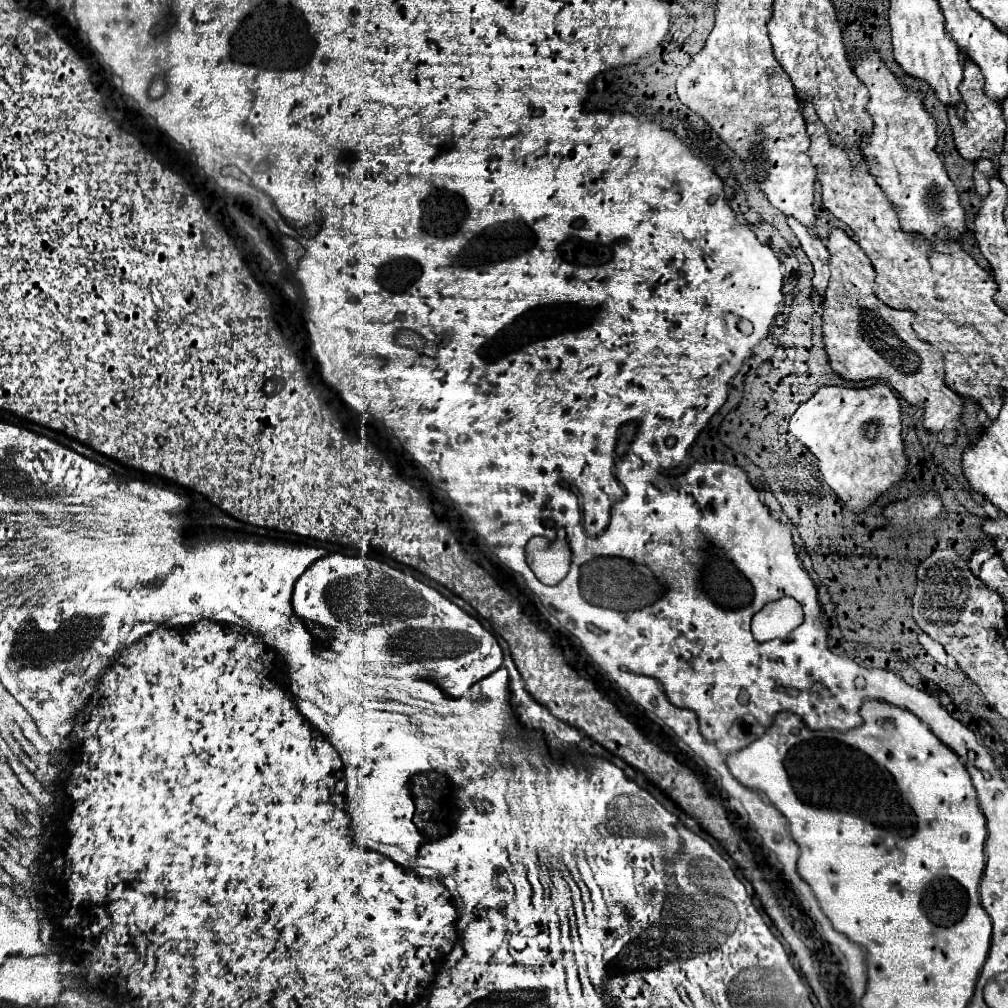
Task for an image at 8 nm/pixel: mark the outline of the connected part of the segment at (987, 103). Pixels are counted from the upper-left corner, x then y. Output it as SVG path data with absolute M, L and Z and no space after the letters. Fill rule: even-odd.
M966 57L964 61L964 79L960 83L960 95L962 101L966 105L966 113L964 119L958 117L956 105L948 107L948 117L950 117L950 125L952 125L952 133L954 133L954 143L958 153L968 159L968 161L978 161L982 157L986 159L994 159L996 155L1002 153L1002 143L1004 143L1004 133L1006 133L1006 123L1002 117L1002 109L996 107L996 101L990 99L984 91L984 75L980 71L980 67L976 67L976 63L972 59Z

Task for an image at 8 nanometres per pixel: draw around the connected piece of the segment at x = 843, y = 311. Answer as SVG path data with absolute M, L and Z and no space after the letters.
M832 227L828 233L828 251L830 251L830 283L826 287L822 299L822 331L824 331L824 347L830 357L830 365L836 373L850 381L864 381L864 379L882 379L890 381L890 385L912 405L924 405L924 427L938 435L942 443L954 443L954 429L962 413L960 397L948 389L944 383L944 371L940 367L940 353L926 341L920 341L912 331L914 315L912 311L900 311L884 305L874 295L874 267L860 245L838 227Z

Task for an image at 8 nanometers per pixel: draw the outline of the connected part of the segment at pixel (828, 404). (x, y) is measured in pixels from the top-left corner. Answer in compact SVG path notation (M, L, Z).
M884 383L850 389L824 385L790 419L790 433L816 457L830 489L852 511L860 511L902 479L906 455L902 445L902 407Z

